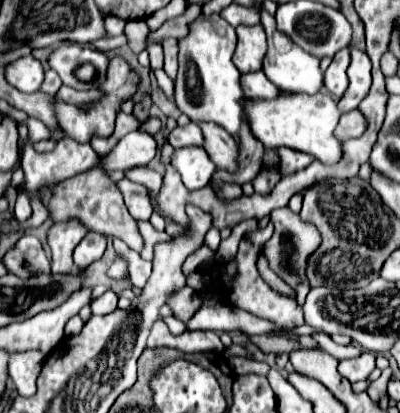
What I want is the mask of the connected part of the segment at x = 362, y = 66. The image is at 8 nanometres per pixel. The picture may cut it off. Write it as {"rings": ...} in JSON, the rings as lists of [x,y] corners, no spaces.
{"rings":[[[349,46],[349,50],[351,50],[351,64],[347,68],[349,88],[347,88],[345,96],[337,102],[337,108],[341,110],[341,114],[357,108],[361,98],[365,98],[365,94],[369,92],[369,86],[371,86],[371,60],[369,60],[369,56],[355,46]]]}

